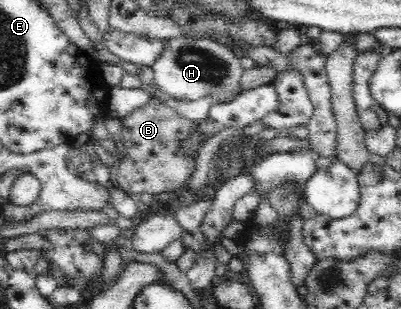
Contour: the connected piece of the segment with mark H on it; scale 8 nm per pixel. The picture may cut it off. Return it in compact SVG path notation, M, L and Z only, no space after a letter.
M183 36L162 40L162 52L150 66L154 71L153 83L168 95L195 101L210 92L215 101L227 103L239 95L238 79L243 73L239 60L229 49L207 37Z

